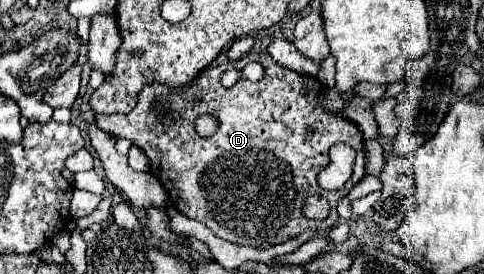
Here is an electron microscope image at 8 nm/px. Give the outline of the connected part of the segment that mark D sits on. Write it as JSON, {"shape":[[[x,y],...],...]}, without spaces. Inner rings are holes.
{"shape":[[[247,53],[239,61],[233,61],[231,69],[241,71],[251,61],[261,63],[265,69],[265,75],[259,81],[249,81],[243,77],[231,89],[227,89],[221,85],[221,73],[229,69],[229,63],[213,65],[205,69],[201,77],[197,77],[193,87],[169,91],[165,85],[151,83],[141,91],[139,97],[143,109],[133,109],[127,115],[95,117],[95,123],[99,129],[115,137],[125,137],[133,141],[137,147],[141,147],[147,153],[153,169],[151,173],[161,181],[161,185],[167,189],[177,209],[185,217],[203,223],[215,233],[215,237],[225,239],[229,243],[267,249],[297,237],[305,229],[315,229],[319,233],[331,229],[339,219],[335,209],[337,201],[345,197],[351,191],[351,187],[357,181],[361,181],[365,175],[365,151],[363,151],[363,133],[353,121],[323,111],[323,107],[319,105],[319,97],[325,93],[325,87],[317,79],[277,65],[269,57],[269,53]],[[203,113],[215,113],[219,119],[219,129],[209,139],[203,139],[195,133],[195,119]],[[335,143],[351,145],[357,151],[357,159],[349,183],[345,183],[345,187],[339,191],[325,191],[319,187],[317,175],[329,163],[327,153],[329,147]],[[321,193],[329,201],[331,213],[325,221],[311,221],[301,213],[301,205],[307,197],[321,195]]]}

